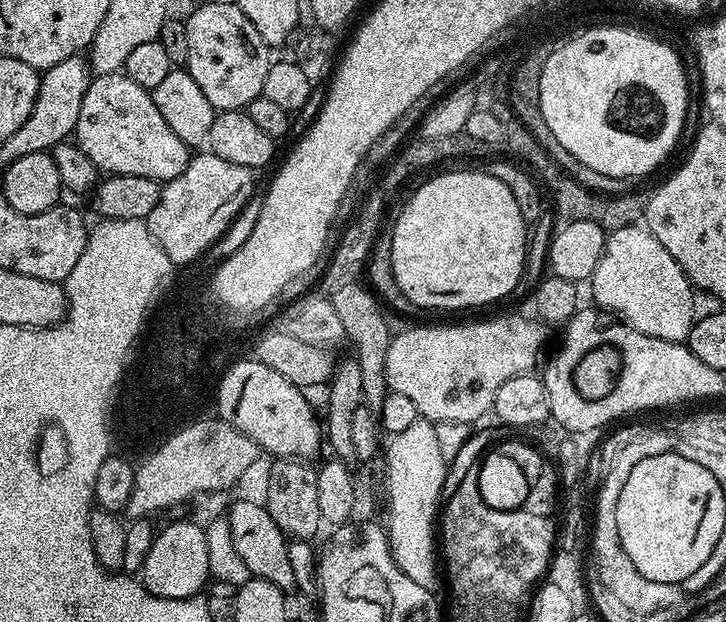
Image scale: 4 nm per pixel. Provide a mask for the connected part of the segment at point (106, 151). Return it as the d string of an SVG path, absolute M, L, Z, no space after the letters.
M120 72L96 76L89 83L82 98L74 140L101 173L113 176L134 174L167 182L178 178L190 159L188 145L174 134L174 130L170 130L170 126L166 126L162 114L158 114L151 91Z

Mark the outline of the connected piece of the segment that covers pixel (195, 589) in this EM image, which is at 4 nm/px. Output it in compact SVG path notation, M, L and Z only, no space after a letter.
M176 520L155 533L142 569L142 583L151 596L190 600L205 591L210 580L207 534L203 527L188 520Z

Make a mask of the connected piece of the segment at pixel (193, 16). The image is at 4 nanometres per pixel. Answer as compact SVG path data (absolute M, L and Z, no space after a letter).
M234 2L204 4L194 9L186 16L186 42L190 45L186 71L198 82L210 106L222 112L235 112L247 109L254 98L263 96L270 49L262 42L258 30L254 30L254 22Z

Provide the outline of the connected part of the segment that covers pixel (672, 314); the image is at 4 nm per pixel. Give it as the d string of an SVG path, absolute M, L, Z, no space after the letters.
M633 226L624 229L614 229L607 233L602 258L598 258L598 266L594 266L590 277L592 296L595 307L605 313L613 312L617 321L629 324L638 334L646 334L650 338L662 338L666 342L679 344L687 341L694 321L697 319L696 300L692 297L694 285L687 274L680 269L678 262L654 238L654 234L644 226Z

